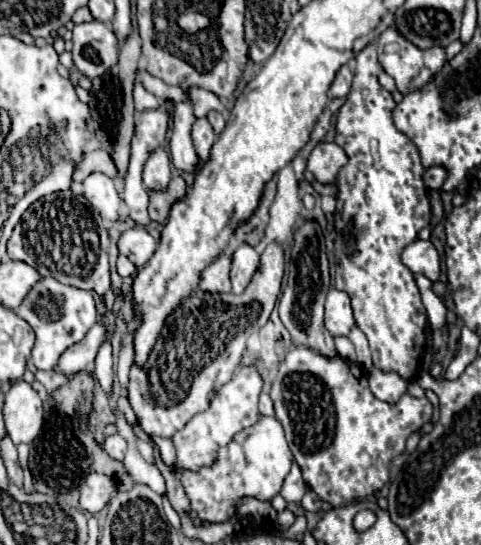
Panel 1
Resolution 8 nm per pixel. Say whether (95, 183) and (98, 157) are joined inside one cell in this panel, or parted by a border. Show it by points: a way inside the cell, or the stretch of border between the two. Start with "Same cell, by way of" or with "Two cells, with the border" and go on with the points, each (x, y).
Two cells, with the border (81, 185), (83, 181), (90, 174), (93, 173), (104, 173), (106, 176), (113, 178), (117, 182)

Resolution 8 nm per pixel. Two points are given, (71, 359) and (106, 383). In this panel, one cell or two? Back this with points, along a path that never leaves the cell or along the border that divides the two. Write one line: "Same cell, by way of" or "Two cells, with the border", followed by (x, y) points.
Two cells, with the border (92, 371), (93, 367), (95, 367), (94, 362), (96, 359), (96, 354), (100, 349), (100, 346), (105, 341), (112, 340)

